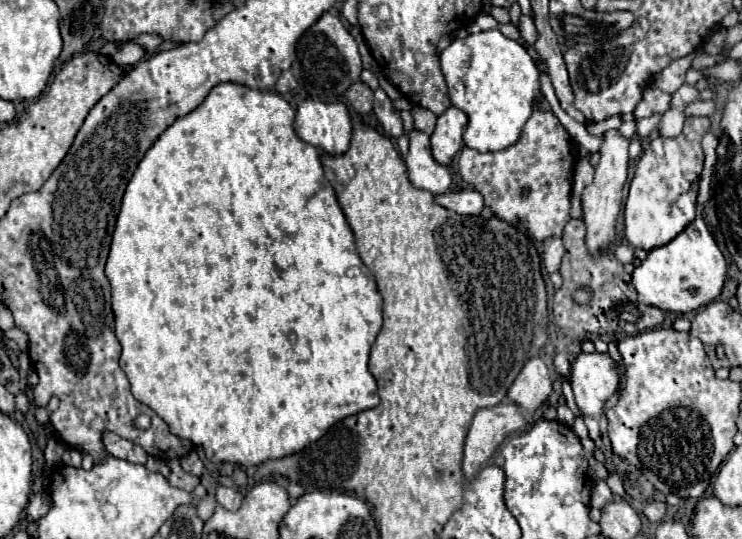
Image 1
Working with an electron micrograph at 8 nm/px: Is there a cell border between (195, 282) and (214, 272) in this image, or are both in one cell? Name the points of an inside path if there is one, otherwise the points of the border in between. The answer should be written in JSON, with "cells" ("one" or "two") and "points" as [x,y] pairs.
{"cells":"one","points":[[211,280]]}

